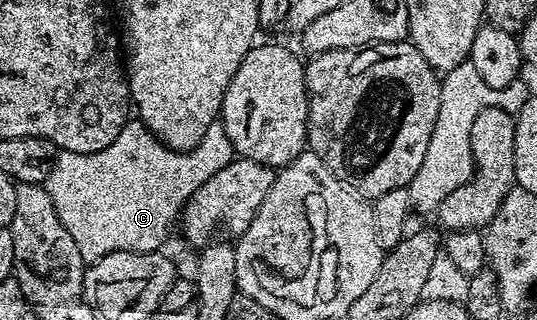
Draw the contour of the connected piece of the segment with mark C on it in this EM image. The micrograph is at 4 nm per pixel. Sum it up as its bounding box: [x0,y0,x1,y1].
[45,121,236,265]

